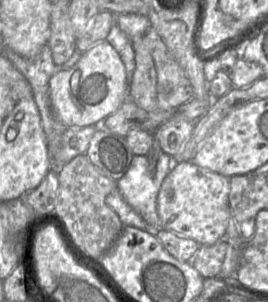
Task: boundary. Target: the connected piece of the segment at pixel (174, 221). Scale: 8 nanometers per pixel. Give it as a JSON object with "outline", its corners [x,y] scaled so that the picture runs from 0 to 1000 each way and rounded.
{"outline":[[[720,536],[649,540],[612,589],[586,646],[586,709],[601,758],[731,798],[746,815],[806,808],[836,791],[858,725],[854,589]]]}

